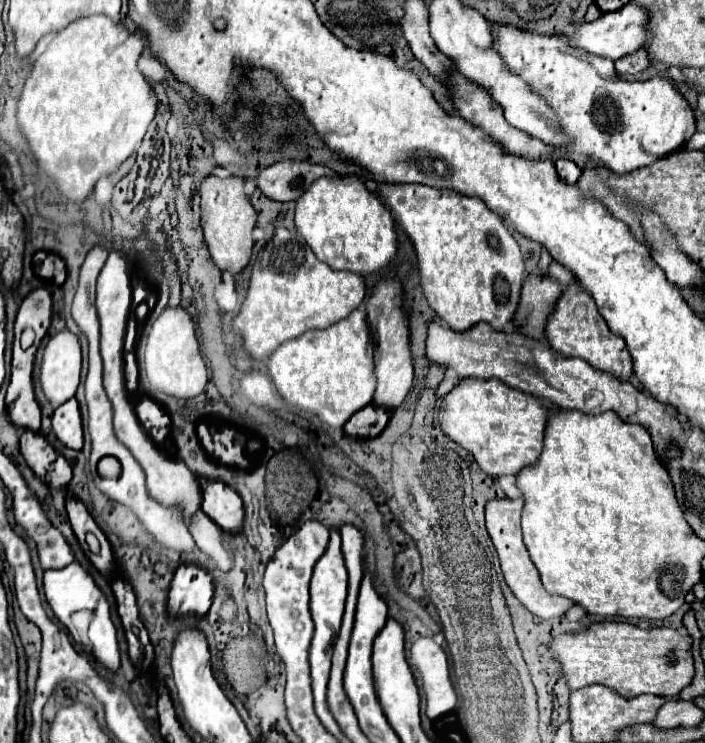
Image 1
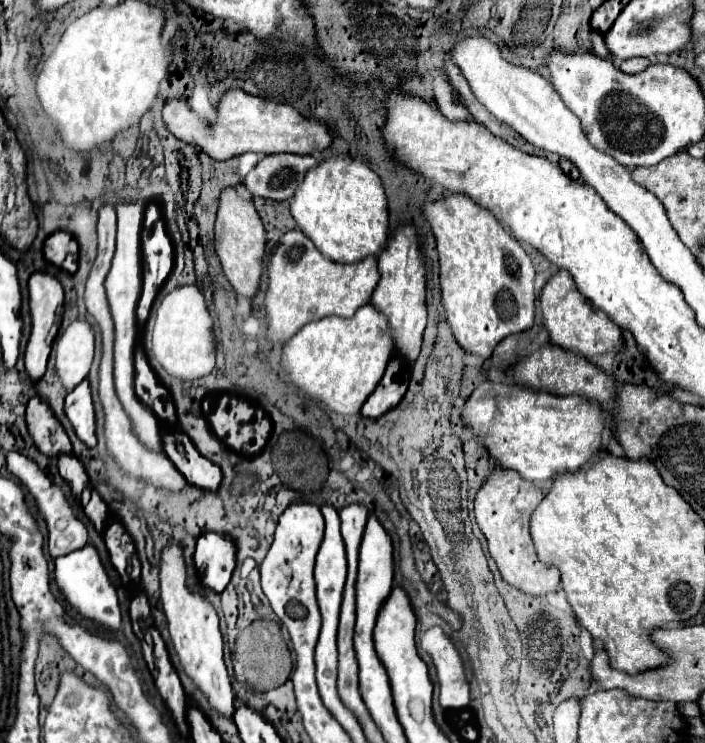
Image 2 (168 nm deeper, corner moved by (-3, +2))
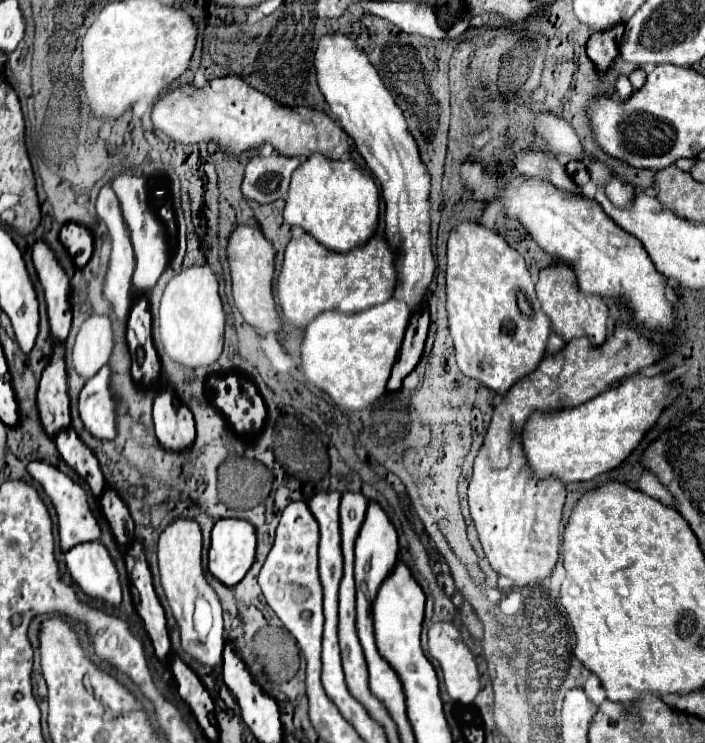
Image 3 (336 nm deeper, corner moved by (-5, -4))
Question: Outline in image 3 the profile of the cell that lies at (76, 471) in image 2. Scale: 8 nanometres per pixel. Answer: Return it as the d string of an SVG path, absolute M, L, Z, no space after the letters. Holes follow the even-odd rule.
M73 427L63 429L63 433L59 433L59 437L55 437L57 449L61 453L61 457L65 459L65 463L77 471L91 487L91 493L95 497L99 497L105 489L105 479L103 479L103 471L99 467L97 457L93 455L93 451L79 439L79 435L75 433Z

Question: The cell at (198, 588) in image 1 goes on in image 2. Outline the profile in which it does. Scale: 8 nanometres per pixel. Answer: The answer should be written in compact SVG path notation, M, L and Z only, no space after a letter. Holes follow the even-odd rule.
M203 533L197 539L193 561L201 585L215 593L223 593L235 567L235 545L229 535Z

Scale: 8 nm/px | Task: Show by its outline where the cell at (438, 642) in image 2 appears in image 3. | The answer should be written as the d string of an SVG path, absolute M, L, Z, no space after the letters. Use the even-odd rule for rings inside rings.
M439 621L429 627L429 653L439 661L447 693L453 701L459 701L463 705L471 705L473 699L479 693L479 673L477 673L477 661L471 649L461 639L459 627L455 627L451 621Z

